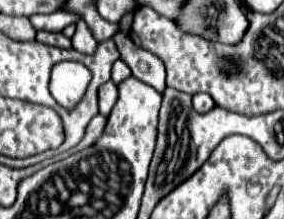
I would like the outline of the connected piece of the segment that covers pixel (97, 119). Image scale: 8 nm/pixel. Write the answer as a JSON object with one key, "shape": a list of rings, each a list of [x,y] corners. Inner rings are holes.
{"shape":[[[101,114],[96,115],[89,122],[87,129],[86,129],[86,133],[93,133],[93,144],[102,135],[106,122],[107,122],[107,118],[102,116]]]}

